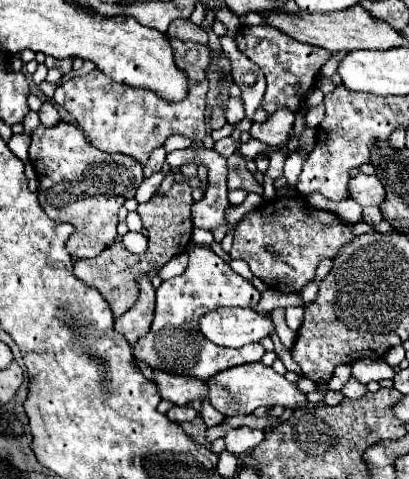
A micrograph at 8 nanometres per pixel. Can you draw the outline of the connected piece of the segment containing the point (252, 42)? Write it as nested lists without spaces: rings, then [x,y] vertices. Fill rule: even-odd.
[[[260,24],[260,26],[240,26],[238,36],[236,36],[236,44],[238,50],[252,62],[256,62],[260,66],[260,70],[266,76],[266,94],[262,100],[262,106],[266,108],[268,114],[276,112],[278,108],[290,108],[292,112],[298,112],[300,106],[306,102],[308,92],[314,88],[316,80],[318,80],[318,72],[320,68],[330,60],[330,52],[326,52],[324,48],[318,46],[310,46],[310,44],[302,44],[296,42],[292,38],[288,38],[286,34],[282,34],[280,30]]]

